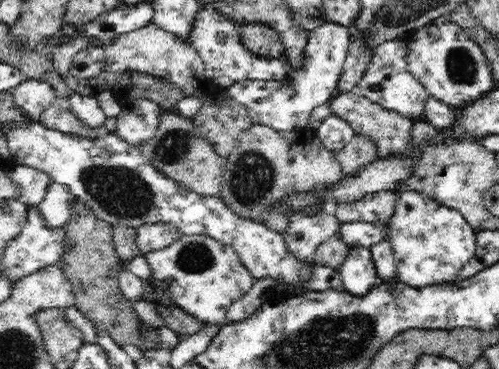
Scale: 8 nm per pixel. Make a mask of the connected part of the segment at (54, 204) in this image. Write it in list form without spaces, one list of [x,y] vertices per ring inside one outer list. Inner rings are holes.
[[[52,182],[37,208],[46,227],[58,229],[75,217],[73,208],[80,204],[81,201],[73,196],[65,184]]]

